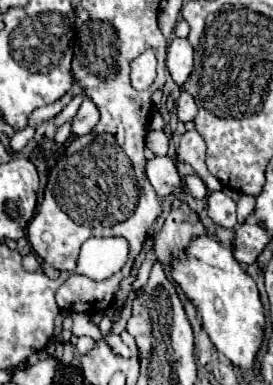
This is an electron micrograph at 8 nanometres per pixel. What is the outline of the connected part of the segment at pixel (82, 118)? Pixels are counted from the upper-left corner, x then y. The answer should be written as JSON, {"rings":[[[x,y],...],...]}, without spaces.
{"rings":[[[86,98],[86,100],[80,104],[80,110],[78,110],[78,114],[74,116],[74,120],[72,120],[72,132],[74,132],[76,136],[84,136],[84,134],[92,132],[92,128],[94,128],[96,122],[98,122],[98,118],[100,118],[100,112],[98,112],[96,104],[94,104],[90,98]]]}

